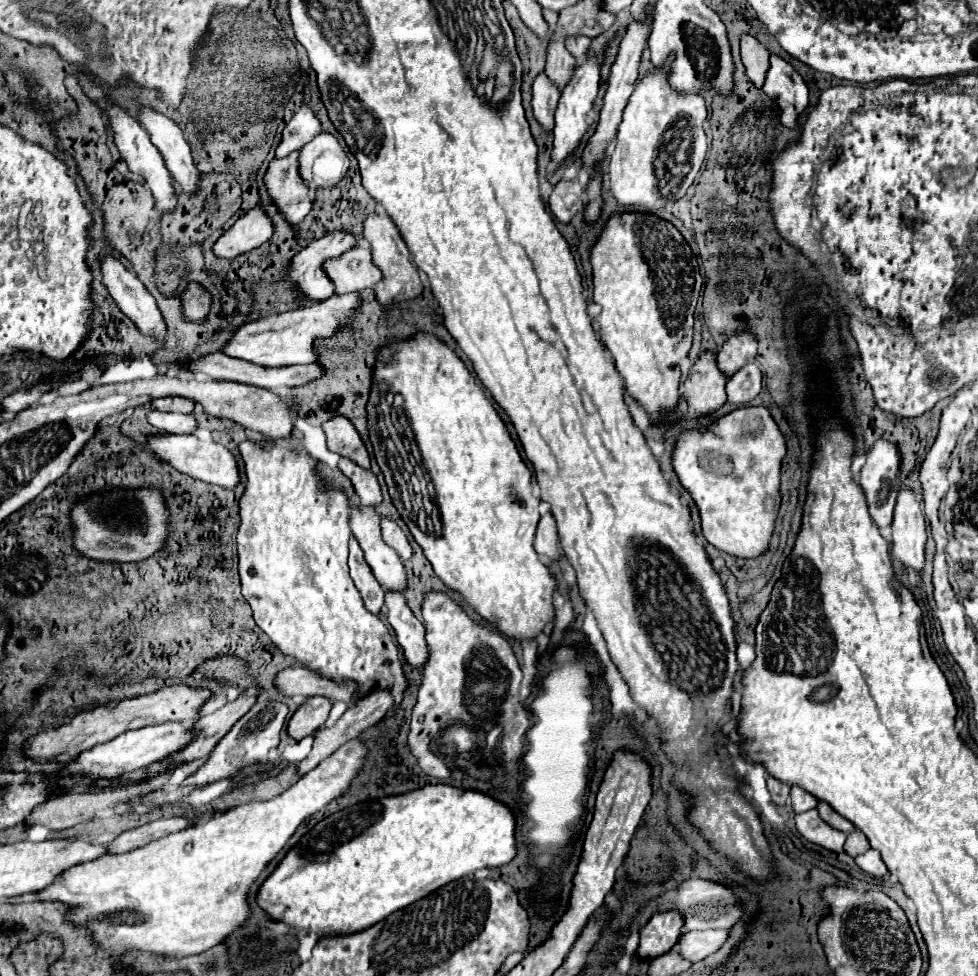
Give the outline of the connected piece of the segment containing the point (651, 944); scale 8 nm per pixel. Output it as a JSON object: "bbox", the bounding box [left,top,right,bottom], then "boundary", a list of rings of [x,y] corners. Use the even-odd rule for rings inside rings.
{"bbox":[638,909,684,959],"boundary":[[[676,909],[656,913],[650,923],[640,929],[638,955],[644,959],[654,959],[668,949],[672,949],[680,939],[680,929],[684,925],[684,915]]]}

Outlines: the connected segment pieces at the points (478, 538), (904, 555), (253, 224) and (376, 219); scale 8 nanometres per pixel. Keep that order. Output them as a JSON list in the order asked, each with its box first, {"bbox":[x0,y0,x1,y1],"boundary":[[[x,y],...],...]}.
[{"bbox":[372,331,556,641],"boundary":[[[420,331],[410,339],[392,341],[380,351],[374,363],[372,389],[376,385],[380,385],[380,393],[388,385],[388,393],[400,393],[404,397],[404,413],[408,413],[408,425],[412,425],[412,437],[416,449],[420,449],[420,461],[384,463],[384,457],[376,457],[376,461],[384,473],[394,507],[416,543],[424,549],[434,573],[446,587],[460,591],[466,603],[504,635],[516,641],[542,635],[546,623],[554,619],[552,593],[556,583],[532,547],[540,519],[540,499],[532,491],[532,471],[522,461],[506,423],[486,399],[476,377],[444,341]]]},{"bbox":[892,487,928,571],"boundary":[[[908,487],[900,489],[892,521],[892,559],[894,565],[922,571],[924,545],[928,539],[922,503]]]},{"bbox":[212,207,272,259],"boundary":[[[254,207],[222,233],[212,247],[212,253],[222,259],[232,259],[234,255],[260,247],[260,243],[268,241],[268,237],[272,237],[272,223],[262,209]]]},{"bbox":[364,209,422,305],"boundary":[[[378,209],[378,211],[366,215],[366,219],[364,219],[364,239],[368,241],[368,245],[372,249],[374,263],[384,273],[382,281],[374,287],[376,289],[376,297],[380,297],[380,301],[384,301],[384,305],[390,305],[392,301],[402,301],[402,299],[418,297],[422,293],[422,281],[418,277],[418,269],[412,263],[410,251],[408,251],[404,239],[400,237],[400,233],[398,233],[398,227],[388,217],[388,213]]]}]

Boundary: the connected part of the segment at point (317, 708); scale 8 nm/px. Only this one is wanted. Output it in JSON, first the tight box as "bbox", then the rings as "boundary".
{"bbox":[288,697,332,741],"boundary":[[[310,697],[292,715],[290,725],[288,725],[288,735],[298,741],[304,735],[312,735],[314,731],[322,729],[328,719],[330,707],[332,707],[332,703],[328,697]]]}

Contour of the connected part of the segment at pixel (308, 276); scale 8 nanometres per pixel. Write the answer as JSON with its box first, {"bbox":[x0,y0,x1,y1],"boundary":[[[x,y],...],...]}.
{"bbox":[290,231,360,301],"boundary":[[[332,231],[320,239],[310,241],[300,253],[294,255],[290,273],[292,281],[296,281],[300,289],[304,289],[304,293],[316,301],[332,297],[334,283],[326,275],[324,263],[350,251],[358,245],[358,241],[360,239],[348,231]]]}

